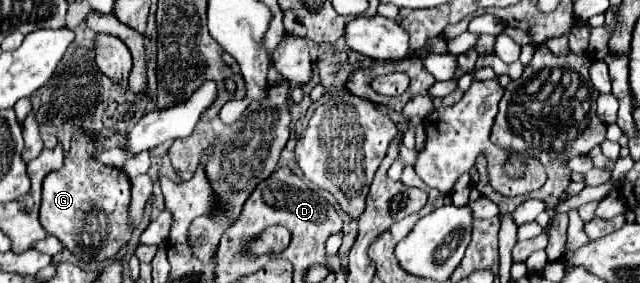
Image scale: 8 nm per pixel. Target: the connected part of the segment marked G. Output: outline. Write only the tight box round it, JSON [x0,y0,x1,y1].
[39,130,131,262]

